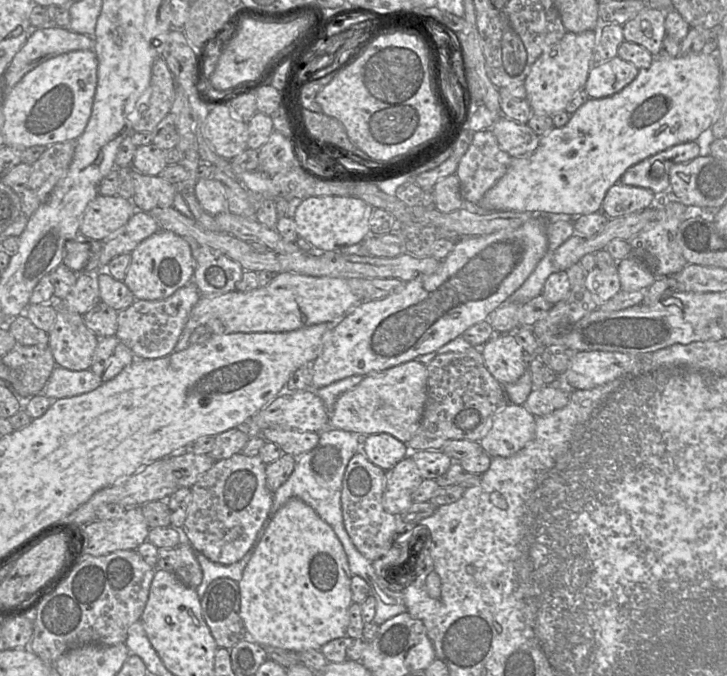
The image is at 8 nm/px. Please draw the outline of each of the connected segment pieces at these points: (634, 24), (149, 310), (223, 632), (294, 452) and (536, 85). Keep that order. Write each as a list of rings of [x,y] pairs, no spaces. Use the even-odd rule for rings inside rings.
[[[647,6],[634,19],[622,25],[624,40],[646,48],[655,57],[666,36],[664,24],[665,11]]]
[[[191,282],[163,300],[135,300],[128,308],[118,312],[115,336],[132,351],[136,359],[168,356],[174,352],[190,313],[201,296],[195,284]]]
[[[225,577],[213,580],[201,597],[200,603],[203,618],[219,648],[230,650],[241,640],[252,642],[252,639],[248,637],[240,616],[240,591],[238,582]]]
[[[270,427],[261,432],[261,436],[268,442],[277,444],[285,454],[300,457],[315,448],[320,434],[317,432],[303,432],[294,429]]]
[[[598,29],[582,33],[566,32],[561,40],[544,50],[523,83],[532,114],[552,117],[566,109],[576,93],[584,88],[594,66],[592,56],[597,39]]]

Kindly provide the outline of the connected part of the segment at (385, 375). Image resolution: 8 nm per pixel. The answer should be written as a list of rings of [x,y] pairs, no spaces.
[[[417,360],[364,376],[356,387],[337,399],[329,415],[328,428],[365,435],[387,433],[406,443],[420,426],[427,399],[427,380],[427,366]]]

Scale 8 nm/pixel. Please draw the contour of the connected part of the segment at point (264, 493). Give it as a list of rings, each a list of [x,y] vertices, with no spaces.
[[[237,453],[228,459],[215,461],[190,488],[191,499],[183,530],[196,553],[203,554],[209,560],[222,565],[231,565],[247,553],[268,516],[272,505],[273,493],[266,485],[266,464],[257,456],[245,456]]]

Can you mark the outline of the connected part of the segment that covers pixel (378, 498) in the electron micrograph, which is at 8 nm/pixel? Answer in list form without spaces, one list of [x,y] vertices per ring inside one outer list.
[[[360,452],[349,460],[342,478],[341,511],[344,528],[355,548],[370,562],[384,555],[394,537],[401,533],[397,516],[383,508],[385,471],[371,463]]]

